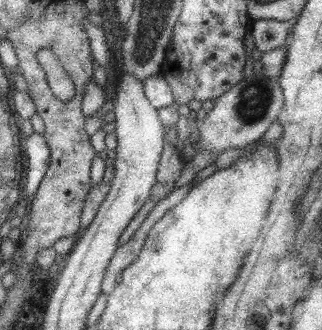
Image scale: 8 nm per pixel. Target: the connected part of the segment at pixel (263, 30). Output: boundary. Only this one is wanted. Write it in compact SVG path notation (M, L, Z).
M262 19L250 25L250 35L255 41L255 47L263 54L288 44L291 30L288 22L274 19Z

